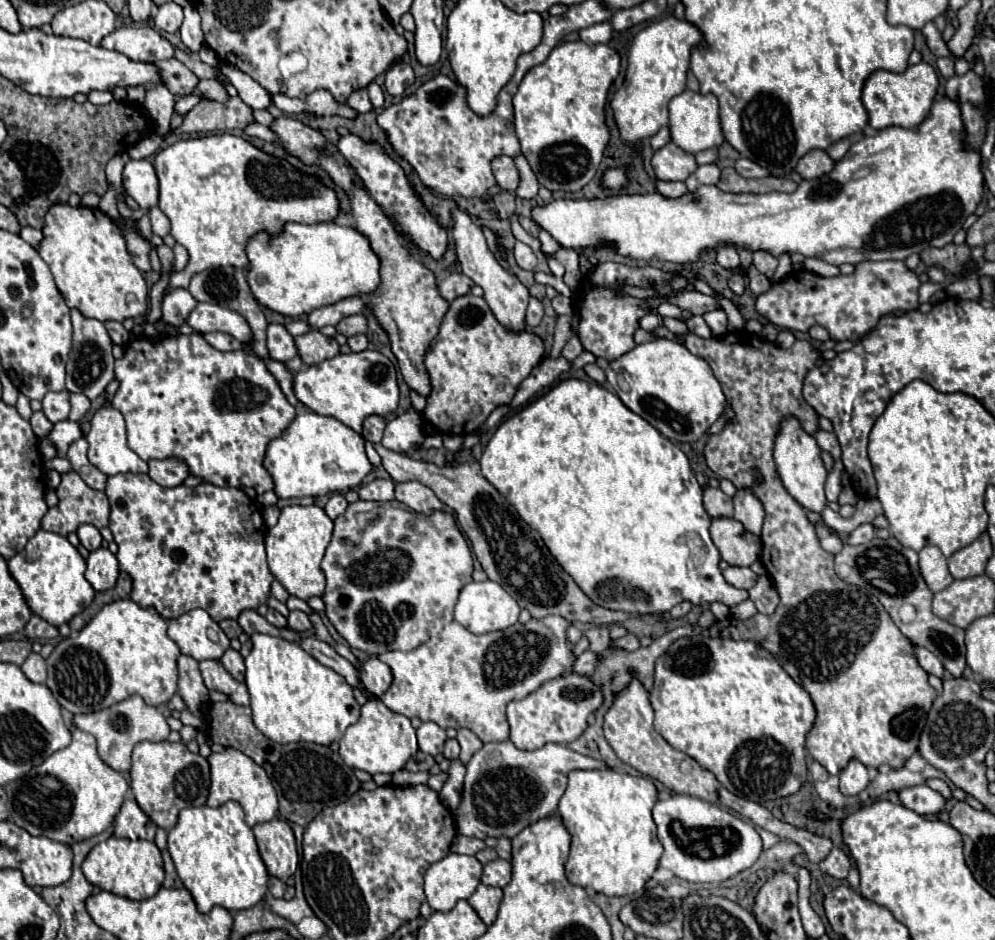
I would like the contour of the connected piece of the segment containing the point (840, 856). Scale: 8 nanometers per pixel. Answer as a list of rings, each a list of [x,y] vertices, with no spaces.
[[[833,847],[827,861],[819,863],[819,869],[835,879],[847,879],[851,863],[849,863],[849,857],[839,847]]]

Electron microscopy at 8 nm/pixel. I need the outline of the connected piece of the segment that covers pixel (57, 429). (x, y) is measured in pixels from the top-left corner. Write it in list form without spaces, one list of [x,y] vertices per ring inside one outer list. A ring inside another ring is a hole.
[[[59,421],[59,423],[55,423],[53,431],[51,431],[47,437],[55,443],[57,455],[59,455],[59,457],[65,457],[69,445],[71,445],[75,439],[83,437],[83,435],[81,435],[81,425],[79,425],[79,423],[75,423],[75,421]]]

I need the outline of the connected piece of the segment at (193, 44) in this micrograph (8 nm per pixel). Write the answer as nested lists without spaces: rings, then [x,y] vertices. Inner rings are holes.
[[[187,5],[185,7],[185,21],[181,25],[181,39],[185,43],[185,47],[191,53],[197,53],[203,47],[203,31],[201,31],[201,17],[197,15],[197,11]]]

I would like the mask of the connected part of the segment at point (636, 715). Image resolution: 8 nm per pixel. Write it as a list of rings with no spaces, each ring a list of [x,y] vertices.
[[[633,679],[631,685],[623,693],[619,693],[613,707],[605,715],[603,729],[605,729],[605,737],[607,737],[609,745],[613,747],[613,751],[617,753],[617,757],[621,761],[629,763],[631,767],[635,767],[643,775],[661,781],[669,791],[683,793],[683,795],[693,795],[693,797],[699,797],[707,803],[719,803],[717,791],[719,791],[721,783],[717,781],[717,777],[711,771],[703,769],[689,755],[685,755],[681,751],[675,751],[653,729],[653,709],[649,705],[649,693],[643,689],[643,685],[637,679]]]

